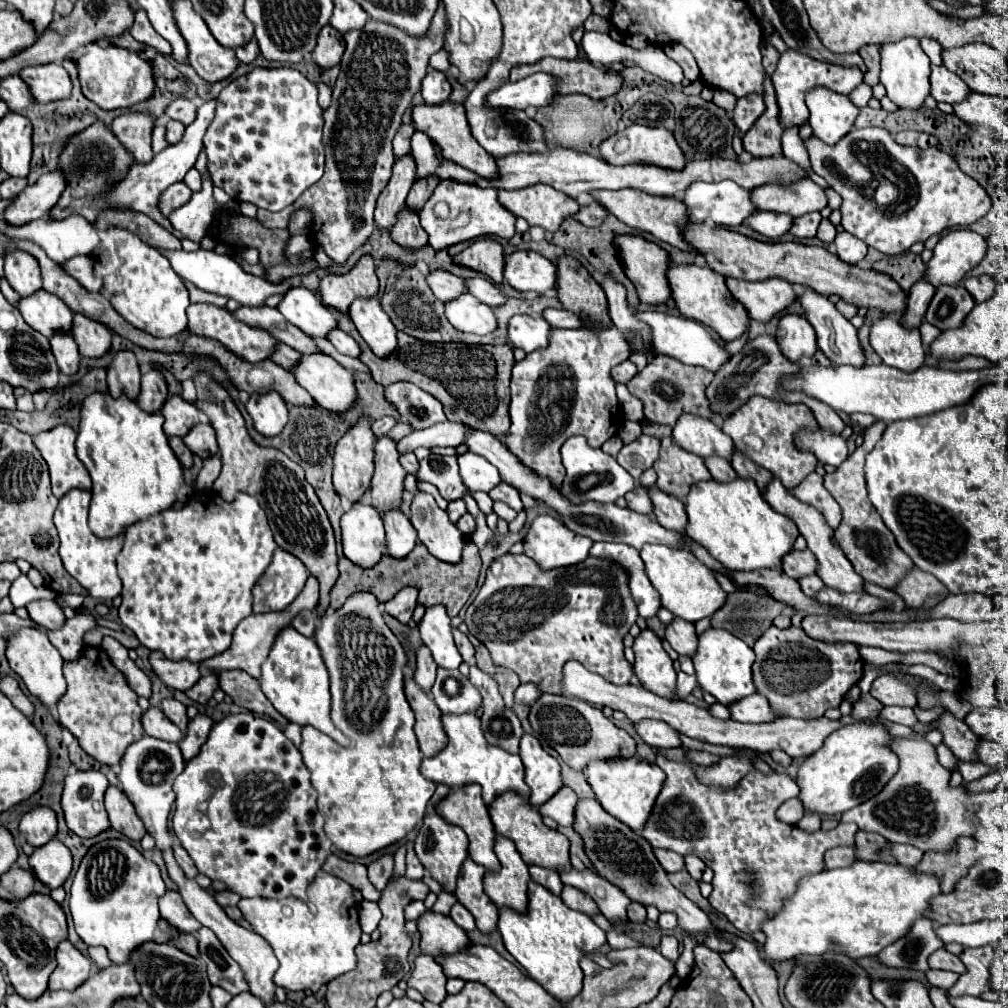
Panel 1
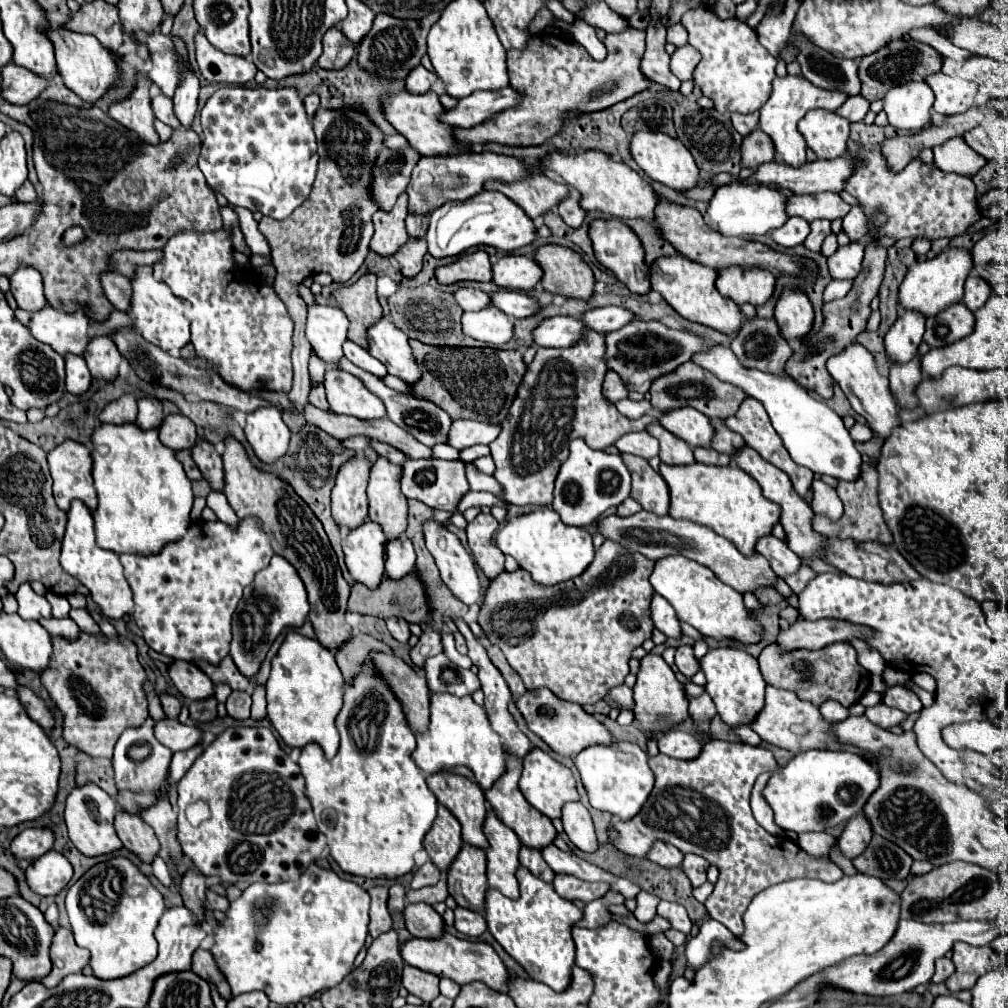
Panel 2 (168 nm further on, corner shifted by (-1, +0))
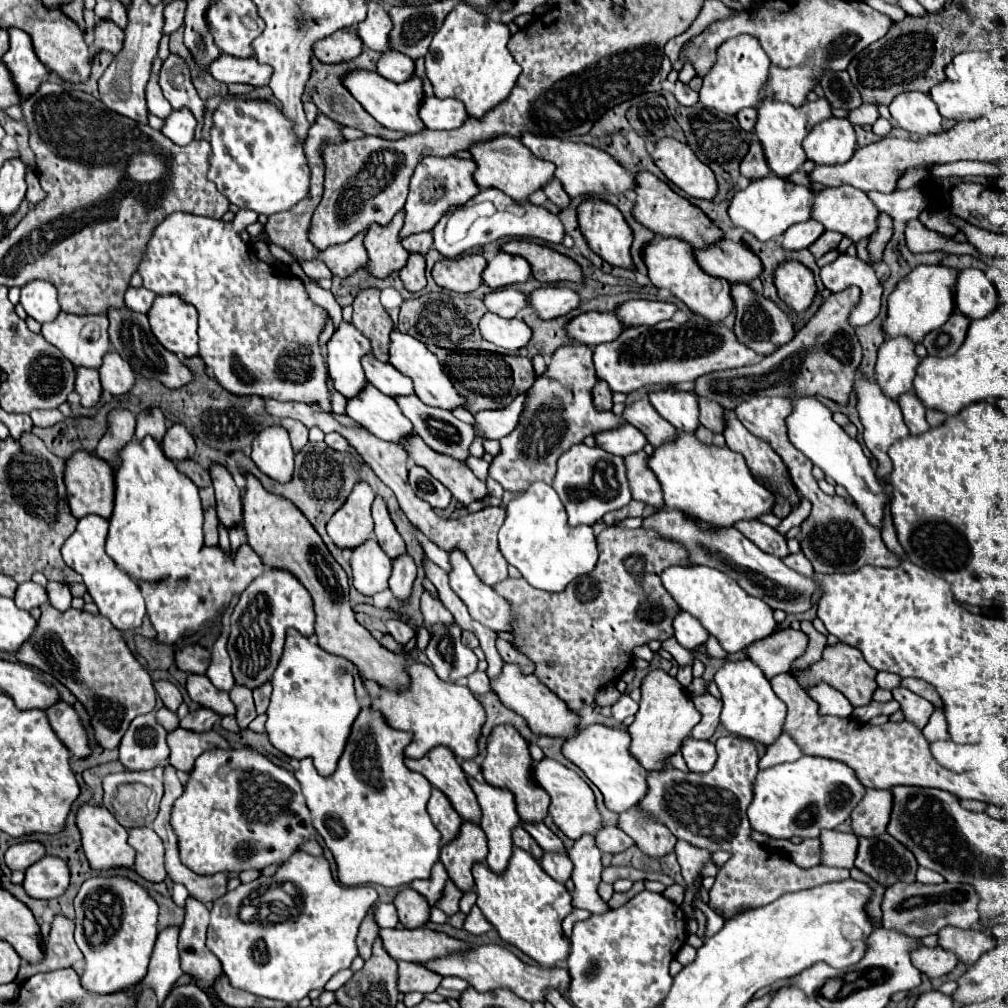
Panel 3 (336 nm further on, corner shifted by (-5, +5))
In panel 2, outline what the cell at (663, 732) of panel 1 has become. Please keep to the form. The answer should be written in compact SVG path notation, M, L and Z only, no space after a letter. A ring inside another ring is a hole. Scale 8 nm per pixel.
M668 730L662 732L658 740L658 748L662 754L672 756L672 758L696 758L702 744L696 742L688 732L682 730Z

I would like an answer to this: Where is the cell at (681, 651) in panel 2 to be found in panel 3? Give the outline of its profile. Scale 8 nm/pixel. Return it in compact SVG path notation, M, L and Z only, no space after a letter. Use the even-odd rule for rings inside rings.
M680 667L678 669L678 675L676 679L670 677L668 673L664 671L650 671L644 681L642 681L642 701L640 701L640 709L636 713L636 719L634 723L628 727L628 733L632 737L632 743L630 743L630 755L648 771L658 771L658 769L664 769L664 765L668 763L668 759L680 751L682 747L682 741L686 737L690 737L690 731L700 723L702 715L698 713L698 709L694 707L688 691L684 687L688 687L692 683L692 667Z

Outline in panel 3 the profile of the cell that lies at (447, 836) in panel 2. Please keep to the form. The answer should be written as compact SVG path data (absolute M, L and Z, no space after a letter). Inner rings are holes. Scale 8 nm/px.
M432 789L432 797L428 801L428 813L432 817L434 827L442 835L442 845L450 843L458 835L458 831L460 831L462 817L454 811L454 807L450 805L448 797L442 791Z

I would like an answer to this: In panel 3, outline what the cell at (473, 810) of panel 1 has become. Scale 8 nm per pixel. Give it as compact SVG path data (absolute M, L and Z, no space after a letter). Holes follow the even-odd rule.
M430 749L430 753L422 757L422 761L404 759L404 765L412 771L418 771L436 789L440 789L464 821L480 823L482 815L476 795L470 789L466 773L462 771L458 759L454 757L454 753L450 753L450 749Z

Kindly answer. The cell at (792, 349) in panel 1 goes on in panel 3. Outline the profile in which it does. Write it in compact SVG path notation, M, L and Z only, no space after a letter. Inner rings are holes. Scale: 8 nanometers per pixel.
M784 261L778 265L774 271L774 285L778 287L780 299L796 313L806 311L816 295L812 271L798 261Z

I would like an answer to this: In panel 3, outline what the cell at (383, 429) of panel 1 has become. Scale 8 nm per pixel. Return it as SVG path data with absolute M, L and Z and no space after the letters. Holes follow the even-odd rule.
M328 433L326 439L324 439L324 443L330 449L336 449L336 451L348 451L348 441L342 435L338 435L338 433Z

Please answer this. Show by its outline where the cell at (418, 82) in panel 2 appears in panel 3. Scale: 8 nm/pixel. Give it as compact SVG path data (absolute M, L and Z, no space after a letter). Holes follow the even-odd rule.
M388 51L376 61L376 71L390 81L406 81L414 75L414 61L404 53Z

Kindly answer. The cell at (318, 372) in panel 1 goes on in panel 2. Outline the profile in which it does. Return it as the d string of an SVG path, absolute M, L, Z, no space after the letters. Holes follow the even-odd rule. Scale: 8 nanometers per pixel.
M326 370L324 388L330 410L336 414L354 416L360 420L386 416L382 400L376 398L356 376L344 370Z

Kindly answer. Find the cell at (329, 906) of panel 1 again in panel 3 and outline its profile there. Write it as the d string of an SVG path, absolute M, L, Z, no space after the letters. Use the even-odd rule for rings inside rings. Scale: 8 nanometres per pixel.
M296 851L294 857L290 857L290 861L286 861L272 877L242 883L234 891L228 891L224 897L214 901L206 945L220 959L224 973L236 989L244 989L258 997L296 1003L312 989L324 989L326 981L334 973L352 965L354 957L358 955L358 927L376 901L378 893L372 885L346 887L336 883L332 879L330 863L322 855L312 857ZM286 881L294 883L302 895L302 911L298 911L296 919L280 923L240 921L238 911L254 889L260 885L282 885Z

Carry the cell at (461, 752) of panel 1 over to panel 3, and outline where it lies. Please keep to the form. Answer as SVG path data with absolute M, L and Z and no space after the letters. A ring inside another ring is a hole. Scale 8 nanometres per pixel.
M412 661L406 673L410 677L410 685L406 687L406 691L390 691L376 681L366 681L360 675L370 697L370 707L374 711L380 711L390 727L400 731L412 731L414 737L412 743L404 749L404 755L420 759L432 747L446 745L456 753L458 759L474 759L478 755L480 729L486 721L486 713L480 701L472 695L468 687L456 685L452 681L442 681L440 677L436 677L432 667L426 667L422 663Z

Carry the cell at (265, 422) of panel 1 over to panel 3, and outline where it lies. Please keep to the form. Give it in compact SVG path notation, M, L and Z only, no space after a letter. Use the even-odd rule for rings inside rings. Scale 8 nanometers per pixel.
M266 427L252 443L252 461L256 467L278 483L286 483L294 471L294 453L290 437L282 427Z

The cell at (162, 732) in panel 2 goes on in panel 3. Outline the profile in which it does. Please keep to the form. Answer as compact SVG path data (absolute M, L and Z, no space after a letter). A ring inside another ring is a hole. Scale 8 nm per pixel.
M176 729L168 733L168 747L170 747L170 765L180 771L190 773L194 769L194 761L198 755L210 749L232 749L230 743L218 735L216 731L208 733L194 733L186 729Z

